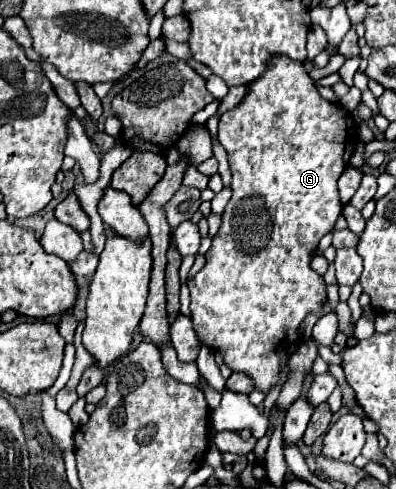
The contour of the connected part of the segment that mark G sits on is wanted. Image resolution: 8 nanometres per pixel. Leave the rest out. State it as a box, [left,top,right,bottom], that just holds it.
[189,55,357,395]

